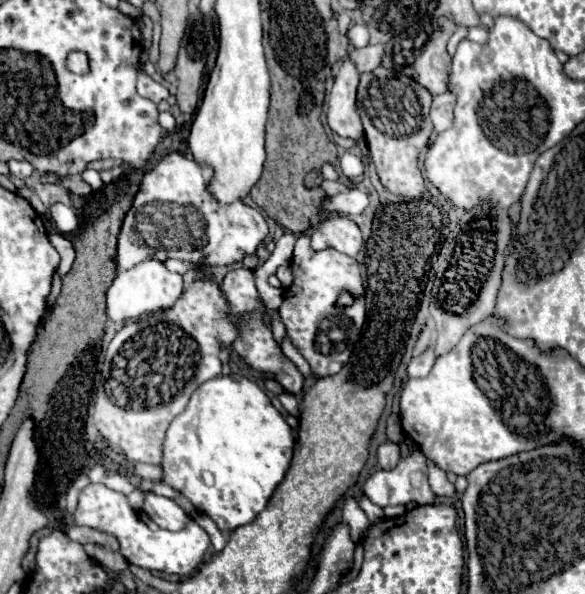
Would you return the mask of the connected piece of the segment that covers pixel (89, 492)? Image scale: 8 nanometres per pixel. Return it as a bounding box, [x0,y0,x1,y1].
[74,485,210,577]

